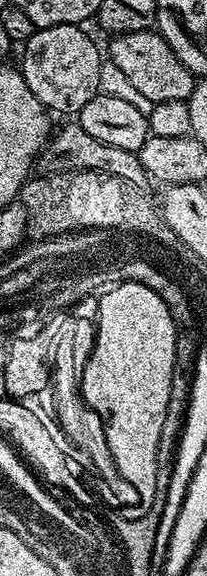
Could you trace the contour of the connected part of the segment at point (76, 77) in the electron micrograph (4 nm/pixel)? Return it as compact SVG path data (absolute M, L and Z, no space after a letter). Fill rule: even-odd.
M56 25L46 29L37 29L31 35L31 39L24 42L25 54L22 55L21 62L19 62L23 79L27 87L31 87L35 99L39 99L39 103L43 103L45 108L54 114L80 114L81 109L87 107L87 103L91 103L91 99L96 97L100 90L99 71L103 64L103 53L102 50L101 53L97 50L96 43L83 30L81 25Z

